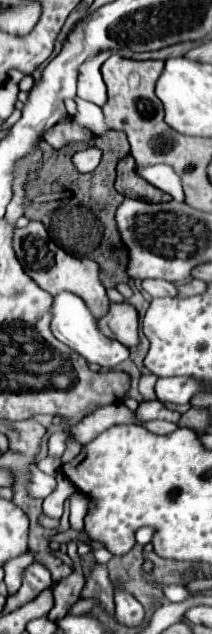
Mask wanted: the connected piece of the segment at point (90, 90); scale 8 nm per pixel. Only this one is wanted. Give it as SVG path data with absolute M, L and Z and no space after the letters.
M98 53L94 61L88 61L86 65L82 65L82 73L78 79L78 97L92 101L100 107L106 103L106 85L100 73L100 65L106 59L108 59L108 53Z

